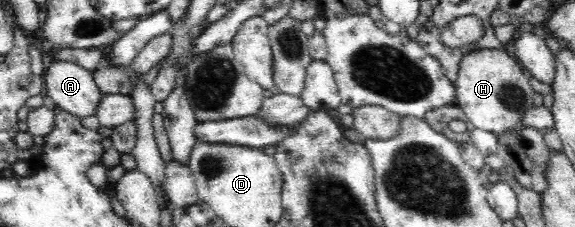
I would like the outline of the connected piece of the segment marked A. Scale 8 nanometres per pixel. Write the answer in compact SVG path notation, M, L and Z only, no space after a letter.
M54 59L42 75L45 86L43 94L50 96L56 107L69 111L70 114L80 119L94 115L98 108L99 93L93 79L93 71L65 59Z

